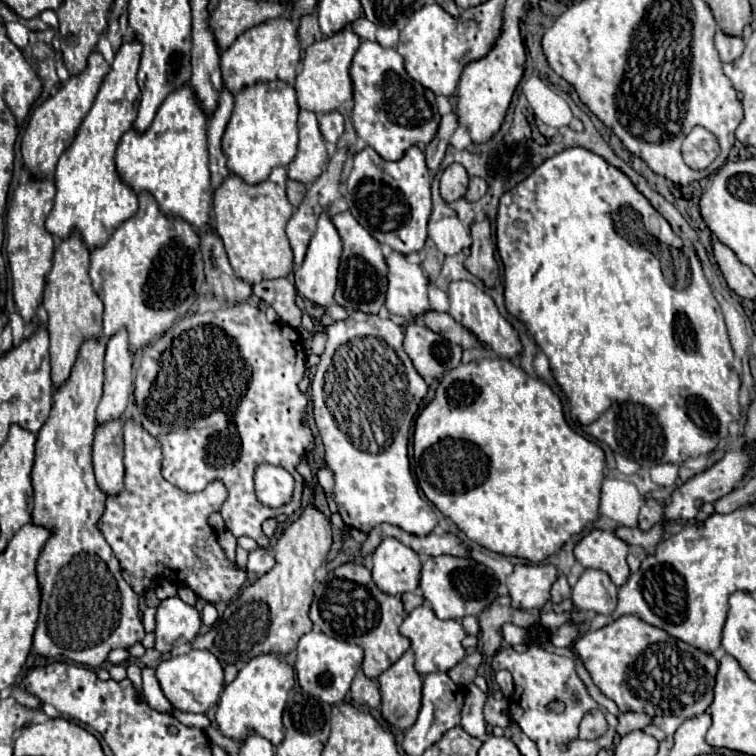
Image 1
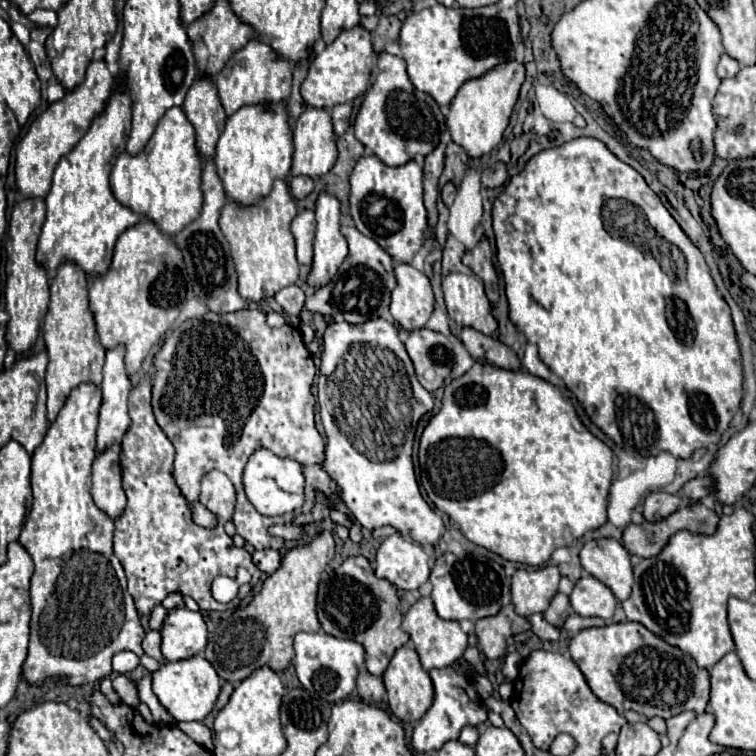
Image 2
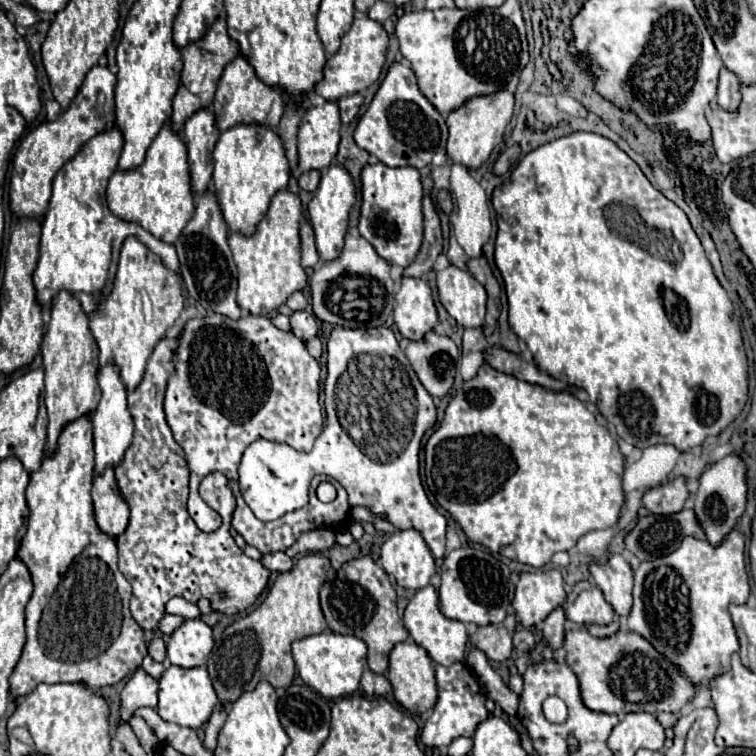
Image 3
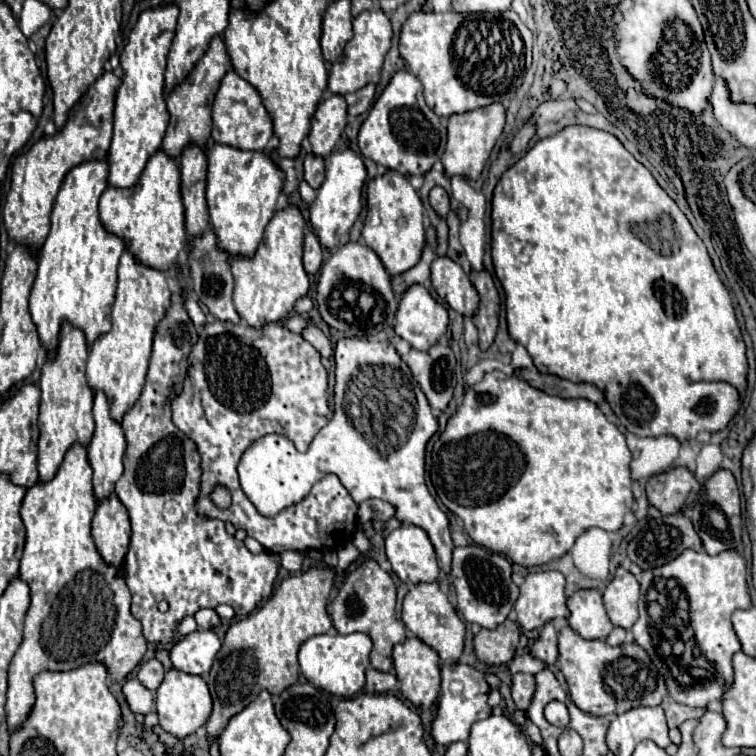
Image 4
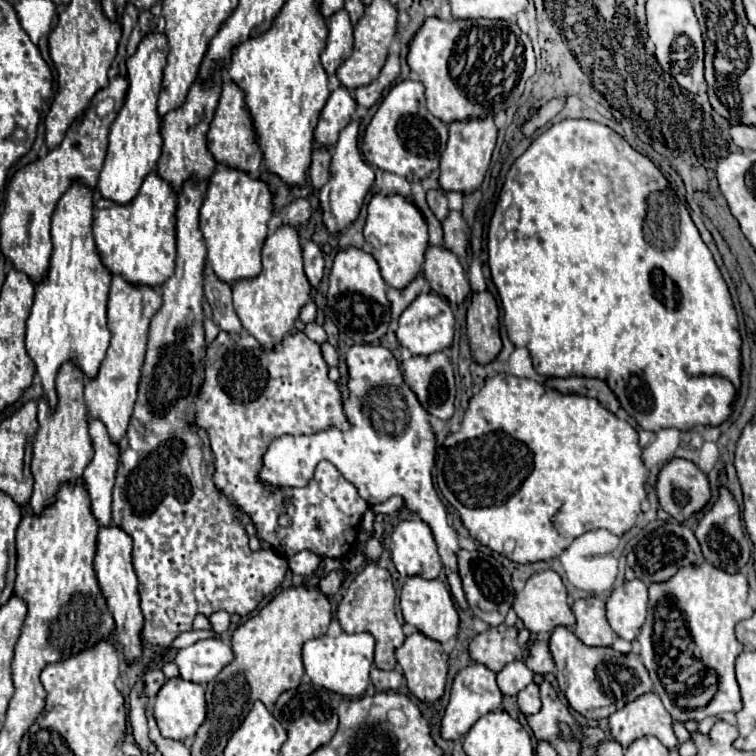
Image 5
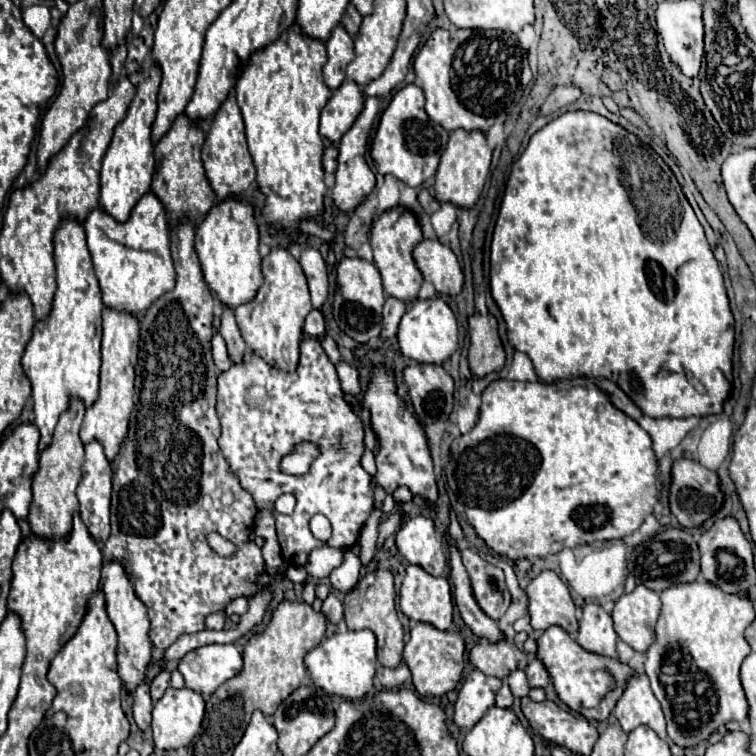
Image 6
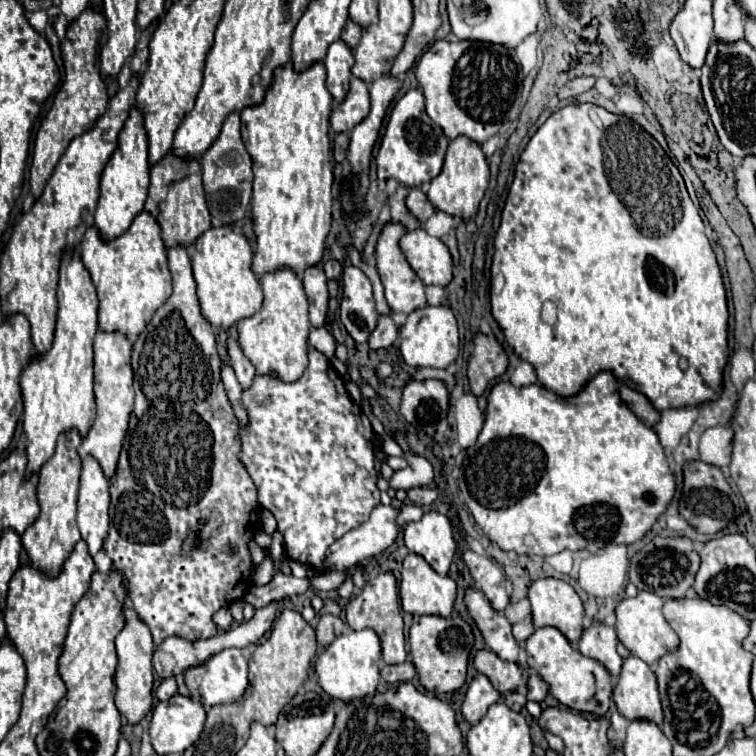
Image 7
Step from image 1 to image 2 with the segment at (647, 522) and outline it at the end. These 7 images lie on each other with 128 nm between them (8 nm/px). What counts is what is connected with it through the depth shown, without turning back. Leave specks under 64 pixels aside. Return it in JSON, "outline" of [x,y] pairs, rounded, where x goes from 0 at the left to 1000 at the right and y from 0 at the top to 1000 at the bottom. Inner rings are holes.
{"outline":[[[862,651],[862,653],[857,653],[857,659],[852,664],[852,675],[849,675],[852,688],[854,690],[873,690],[881,683],[886,683],[889,677],[894,677],[897,667],[899,667],[897,656],[878,653],[878,651]]]}

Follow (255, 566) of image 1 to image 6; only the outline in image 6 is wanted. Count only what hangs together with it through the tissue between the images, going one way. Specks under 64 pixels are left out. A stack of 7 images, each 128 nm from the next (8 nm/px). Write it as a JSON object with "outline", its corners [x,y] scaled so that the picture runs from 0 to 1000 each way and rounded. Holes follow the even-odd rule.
{"outline":[[[437,722],[415,725],[407,735],[405,749],[402,749],[407,762],[415,765],[415,767],[434,765],[437,757],[452,746],[452,735],[455,735],[458,728],[463,728],[463,725],[455,725],[455,728],[444,728],[444,725],[437,725]]]}

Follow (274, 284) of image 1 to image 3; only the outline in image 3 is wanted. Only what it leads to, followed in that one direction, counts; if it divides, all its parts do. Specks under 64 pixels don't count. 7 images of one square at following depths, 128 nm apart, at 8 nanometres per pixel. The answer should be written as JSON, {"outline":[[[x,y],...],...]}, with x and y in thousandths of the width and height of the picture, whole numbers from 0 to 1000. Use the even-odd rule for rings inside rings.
{"outline":[[[389,386],[389,389],[381,394],[378,405],[381,405],[384,410],[402,410],[402,407],[407,405],[407,397],[405,397],[405,392],[402,392],[399,386]]]}

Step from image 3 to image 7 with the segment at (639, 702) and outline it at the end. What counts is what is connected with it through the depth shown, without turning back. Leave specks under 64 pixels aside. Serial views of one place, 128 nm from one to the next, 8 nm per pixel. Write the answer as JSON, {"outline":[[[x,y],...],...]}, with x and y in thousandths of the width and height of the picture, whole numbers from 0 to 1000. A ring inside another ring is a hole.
{"outline":[[[712,831],[698,847],[696,847],[696,862],[698,862],[698,881],[706,884],[728,907],[730,921],[765,942],[780,942],[788,947],[799,947],[807,934],[807,918],[812,910],[812,897],[807,889],[786,870],[770,868],[765,860],[759,860],[751,849],[751,844],[738,831]]]}

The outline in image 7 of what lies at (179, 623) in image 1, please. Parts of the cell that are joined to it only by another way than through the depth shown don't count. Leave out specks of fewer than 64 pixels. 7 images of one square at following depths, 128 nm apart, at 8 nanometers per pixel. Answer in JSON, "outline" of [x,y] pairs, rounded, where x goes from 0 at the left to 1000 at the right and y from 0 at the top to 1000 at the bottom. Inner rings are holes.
{"outline":[[[299,857],[278,868],[272,876],[249,884],[243,894],[246,894],[246,907],[251,913],[251,921],[265,926],[270,934],[302,931],[315,926],[328,910],[328,873],[331,873],[331,862],[325,857]]]}

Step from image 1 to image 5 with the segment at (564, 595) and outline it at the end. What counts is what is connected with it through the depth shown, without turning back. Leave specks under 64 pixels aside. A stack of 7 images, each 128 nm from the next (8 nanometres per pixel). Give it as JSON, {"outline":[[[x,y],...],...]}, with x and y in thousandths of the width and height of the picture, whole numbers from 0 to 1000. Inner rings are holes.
{"outline":[[[712,847],[712,849],[706,849],[701,854],[696,881],[709,892],[725,892],[725,889],[735,886],[735,878],[733,878],[730,865],[728,865],[725,847]]]}

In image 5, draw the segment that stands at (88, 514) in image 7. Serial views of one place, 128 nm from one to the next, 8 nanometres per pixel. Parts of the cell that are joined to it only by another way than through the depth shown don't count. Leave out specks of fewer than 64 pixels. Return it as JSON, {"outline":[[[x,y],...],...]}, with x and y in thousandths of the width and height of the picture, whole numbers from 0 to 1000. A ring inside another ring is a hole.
{"outline":[[[119,556],[119,577],[124,587],[124,606],[111,622],[111,640],[119,653],[122,680],[138,696],[146,693],[146,667],[148,667],[148,646],[156,622],[156,587],[148,585],[135,556]]]}

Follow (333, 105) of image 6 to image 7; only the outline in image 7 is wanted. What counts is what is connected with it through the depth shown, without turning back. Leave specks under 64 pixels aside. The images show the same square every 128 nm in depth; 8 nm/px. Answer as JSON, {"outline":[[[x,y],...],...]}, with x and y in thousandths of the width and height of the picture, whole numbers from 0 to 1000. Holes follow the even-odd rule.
{"outline":[[[476,103],[463,106],[463,119],[458,130],[444,138],[437,148],[437,169],[450,177],[450,175],[463,175],[481,153],[489,148],[489,127],[487,127],[487,114]]]}

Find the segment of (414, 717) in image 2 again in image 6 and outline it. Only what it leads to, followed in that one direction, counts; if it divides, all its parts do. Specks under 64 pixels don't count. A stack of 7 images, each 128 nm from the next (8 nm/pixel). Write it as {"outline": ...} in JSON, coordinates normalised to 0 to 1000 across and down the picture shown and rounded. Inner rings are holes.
{"outline":[[[553,823],[542,833],[542,847],[534,854],[532,870],[545,889],[548,910],[556,921],[587,921],[595,915],[614,886],[614,847],[606,836],[582,836],[569,825]]]}

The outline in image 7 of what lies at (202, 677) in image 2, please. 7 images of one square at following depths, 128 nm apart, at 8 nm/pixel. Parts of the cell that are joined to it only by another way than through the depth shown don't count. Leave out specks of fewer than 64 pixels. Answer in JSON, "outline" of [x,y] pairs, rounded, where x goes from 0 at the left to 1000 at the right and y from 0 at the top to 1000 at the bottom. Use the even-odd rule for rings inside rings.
{"outline":[[[228,921],[222,929],[209,929],[201,939],[198,979],[209,997],[243,995],[254,987],[270,963],[270,934],[249,921]]]}

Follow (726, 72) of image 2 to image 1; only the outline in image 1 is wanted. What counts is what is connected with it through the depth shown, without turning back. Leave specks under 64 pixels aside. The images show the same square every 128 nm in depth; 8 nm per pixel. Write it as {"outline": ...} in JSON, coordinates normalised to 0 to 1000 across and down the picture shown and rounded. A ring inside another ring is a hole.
{"outline":[[[950,37],[950,42],[947,42],[947,66],[950,66],[955,82],[974,79],[974,74],[979,74],[979,69],[984,66],[984,48],[981,45],[968,48],[968,45],[960,45]]]}

